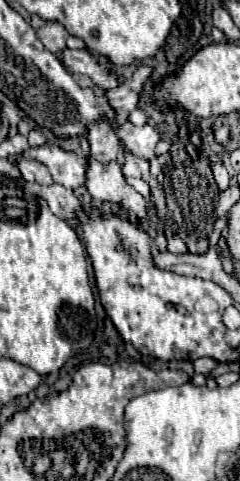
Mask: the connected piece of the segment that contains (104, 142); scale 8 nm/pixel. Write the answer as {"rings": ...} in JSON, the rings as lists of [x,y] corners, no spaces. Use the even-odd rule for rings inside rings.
{"rings":[[[107,121],[95,123],[89,129],[89,133],[87,133],[87,141],[91,145],[93,159],[97,159],[99,163],[115,161],[123,153],[123,147],[121,147],[121,143],[119,143],[113,127],[109,127]]]}

